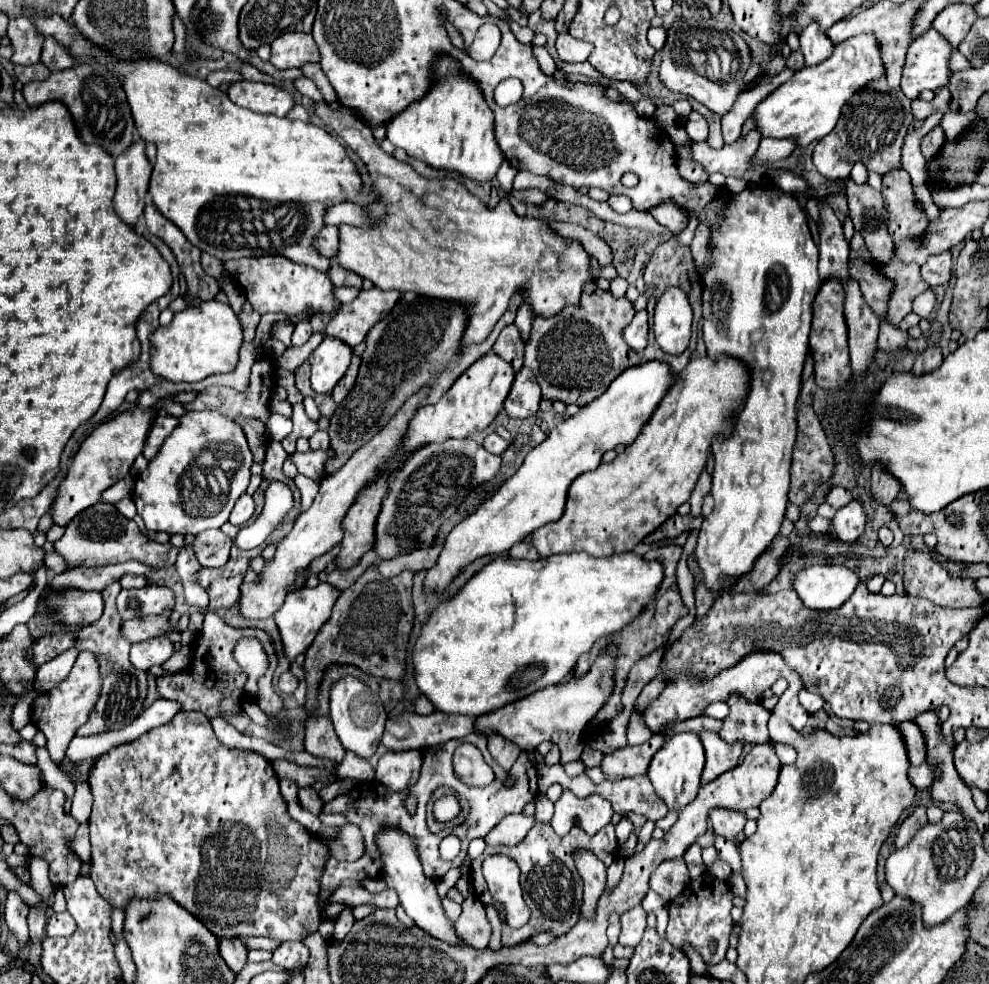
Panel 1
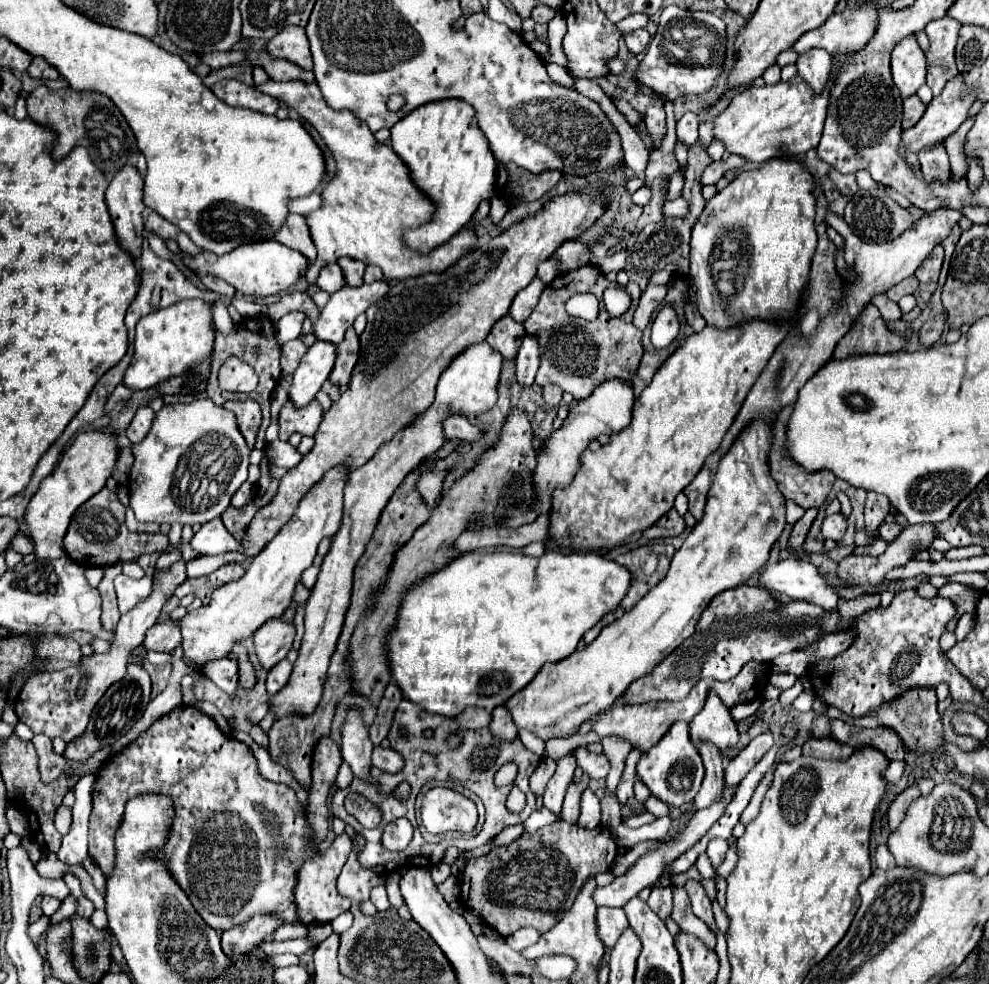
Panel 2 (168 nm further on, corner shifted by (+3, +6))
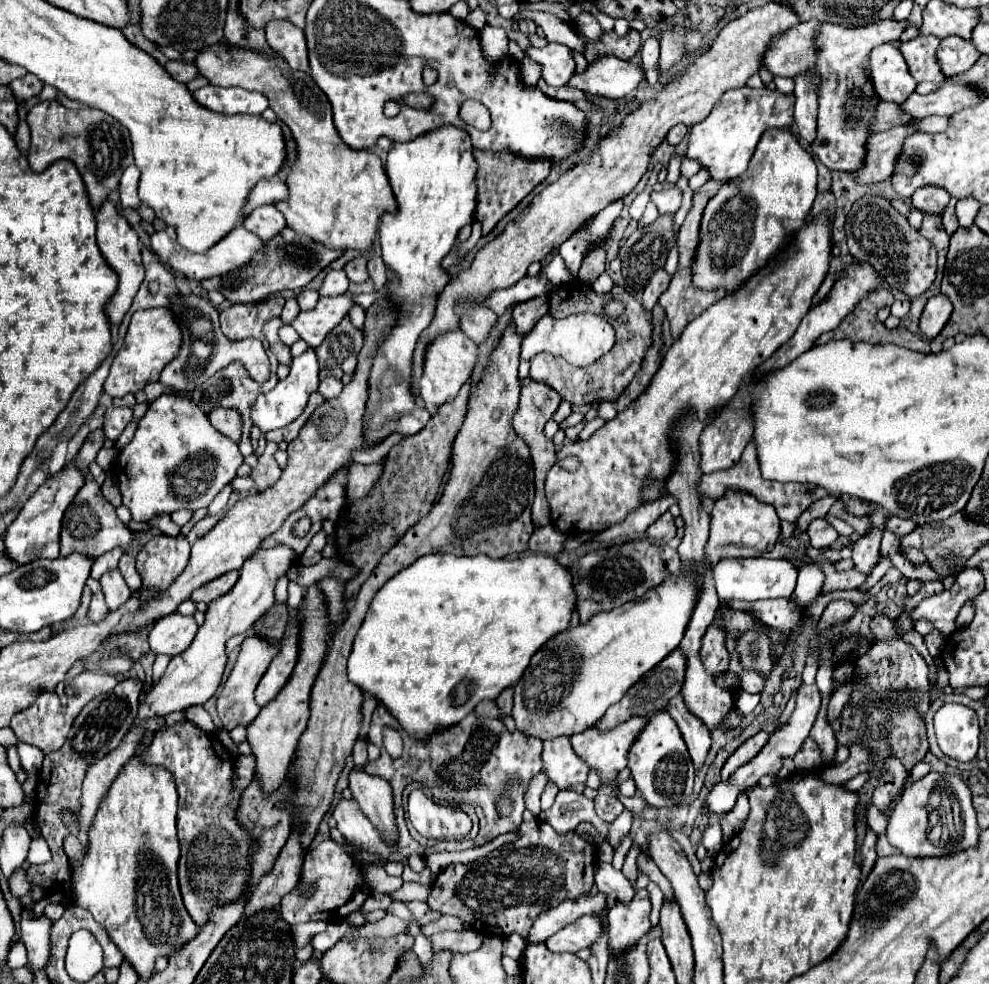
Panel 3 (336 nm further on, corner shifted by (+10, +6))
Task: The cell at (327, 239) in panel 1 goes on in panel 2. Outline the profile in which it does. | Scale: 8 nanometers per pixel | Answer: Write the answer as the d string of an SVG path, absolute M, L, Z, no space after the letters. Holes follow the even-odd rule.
M289 213L285 225L277 231L275 239L295 251L301 251L309 261L315 261L315 257L317 257L317 249L313 245L311 231L309 231L309 225L303 215Z

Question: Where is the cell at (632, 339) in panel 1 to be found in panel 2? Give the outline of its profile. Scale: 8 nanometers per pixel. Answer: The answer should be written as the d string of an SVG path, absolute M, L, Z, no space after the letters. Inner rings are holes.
M649 285L649 287L643 291L641 301L639 301L639 307L637 307L635 315L633 315L633 325L635 325L637 329L643 331L643 329L647 327L653 311L655 311L655 307L663 301L665 293L667 293L667 287L657 287L657 285Z

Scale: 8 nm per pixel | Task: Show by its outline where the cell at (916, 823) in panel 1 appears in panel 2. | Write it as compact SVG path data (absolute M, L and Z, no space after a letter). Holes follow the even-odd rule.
M913 785L913 787L905 789L905 791L889 805L889 813L887 813L887 815L889 815L889 827L891 827L891 831L895 831L895 829L899 827L899 823L903 821L909 805L911 805L919 795L921 795L921 793L919 793L917 785Z

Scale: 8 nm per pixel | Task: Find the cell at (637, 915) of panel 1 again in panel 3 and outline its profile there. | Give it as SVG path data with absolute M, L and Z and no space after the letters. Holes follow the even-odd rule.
M584 915L582 919L570 923L570 927L564 927L562 931L554 933L550 939L546 939L546 947L554 953L564 951L580 951L584 947L590 947L594 939L598 939L598 933L602 933L602 921L598 915Z

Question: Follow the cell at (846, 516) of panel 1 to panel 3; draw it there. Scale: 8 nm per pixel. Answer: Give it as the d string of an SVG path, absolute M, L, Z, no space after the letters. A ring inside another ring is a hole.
M816 519L808 527L808 537L810 537L812 547L826 549L826 547L830 547L830 543L834 543L838 539L838 533L826 519Z

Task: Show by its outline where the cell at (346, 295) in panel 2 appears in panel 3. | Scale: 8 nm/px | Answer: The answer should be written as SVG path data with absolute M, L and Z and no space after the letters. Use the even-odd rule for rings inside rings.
M348 293L336 297L320 297L314 309L300 311L292 321L292 327L310 347L318 347L326 335L342 321L348 309L354 305Z

